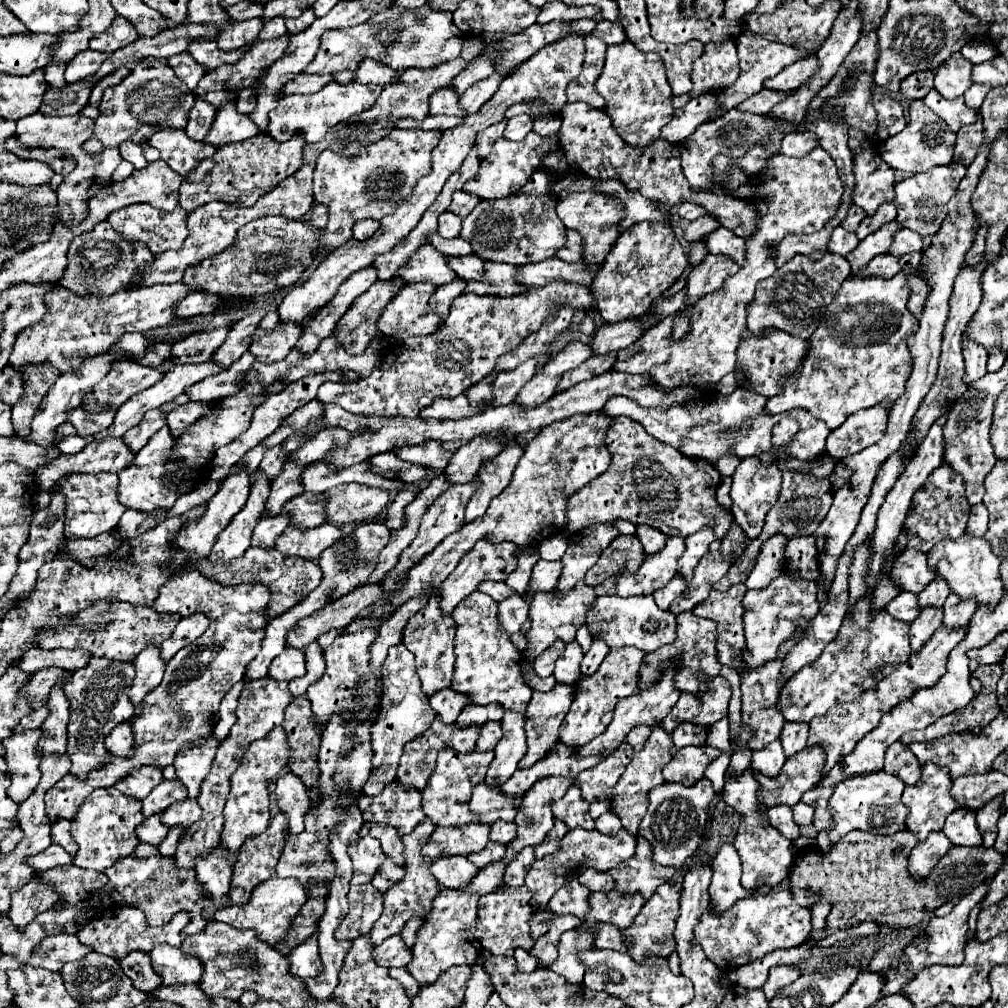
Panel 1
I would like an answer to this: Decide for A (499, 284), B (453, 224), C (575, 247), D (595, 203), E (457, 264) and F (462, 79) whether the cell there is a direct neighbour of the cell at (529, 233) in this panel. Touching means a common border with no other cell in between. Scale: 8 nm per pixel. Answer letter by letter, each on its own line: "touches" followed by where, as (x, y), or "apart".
A: touches (503, 262)
B: touches (460, 227)
C: touches (564, 243)
D: touches (558, 215)
E: touches (479, 257)
F: apart

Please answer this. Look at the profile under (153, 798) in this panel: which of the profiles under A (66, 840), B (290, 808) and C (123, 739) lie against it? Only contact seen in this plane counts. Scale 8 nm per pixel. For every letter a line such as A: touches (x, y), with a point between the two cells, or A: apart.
A: apart
B: apart
C: apart

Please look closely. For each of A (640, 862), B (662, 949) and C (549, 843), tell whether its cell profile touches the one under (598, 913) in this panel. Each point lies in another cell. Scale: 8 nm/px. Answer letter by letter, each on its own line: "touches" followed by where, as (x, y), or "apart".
A: touches (629, 893)
B: touches (635, 916)
C: apart

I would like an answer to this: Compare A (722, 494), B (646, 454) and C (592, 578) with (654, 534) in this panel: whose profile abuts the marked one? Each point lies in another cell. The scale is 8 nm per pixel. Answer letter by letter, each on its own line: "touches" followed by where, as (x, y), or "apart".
A: apart
B: touches (654, 527)
C: touches (640, 543)

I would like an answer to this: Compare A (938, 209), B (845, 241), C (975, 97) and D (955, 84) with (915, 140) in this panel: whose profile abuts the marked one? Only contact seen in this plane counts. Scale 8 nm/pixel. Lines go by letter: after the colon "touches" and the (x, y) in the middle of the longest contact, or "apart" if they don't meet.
A: touches (932, 167)
B: apart
C: apart
D: apart

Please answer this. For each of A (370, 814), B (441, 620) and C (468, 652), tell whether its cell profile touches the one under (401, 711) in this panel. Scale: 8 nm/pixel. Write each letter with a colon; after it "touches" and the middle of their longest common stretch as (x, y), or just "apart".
A: touches (380, 791)
B: touches (415, 669)
C: apart

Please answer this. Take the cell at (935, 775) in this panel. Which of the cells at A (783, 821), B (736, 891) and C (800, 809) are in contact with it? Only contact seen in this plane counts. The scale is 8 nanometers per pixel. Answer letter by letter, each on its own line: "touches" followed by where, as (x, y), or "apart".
A: apart
B: apart
C: apart

